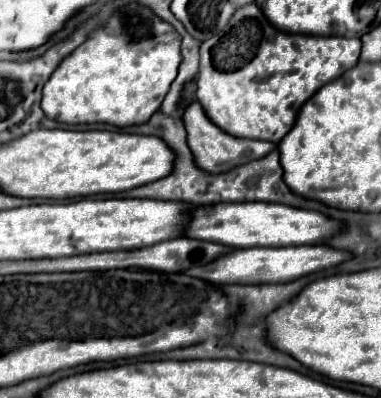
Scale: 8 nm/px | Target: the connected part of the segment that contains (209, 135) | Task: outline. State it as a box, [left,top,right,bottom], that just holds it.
[183,99,275,173]

